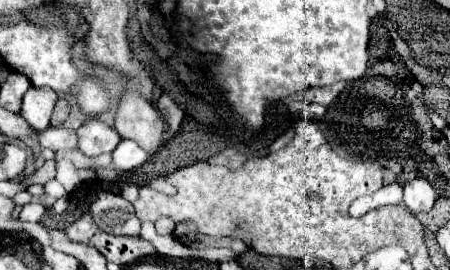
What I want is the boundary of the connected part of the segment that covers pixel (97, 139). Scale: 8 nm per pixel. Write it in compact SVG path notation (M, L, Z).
M88 119L78 129L78 145L82 153L88 157L94 157L100 153L112 153L118 141L120 141L120 135L98 119Z

